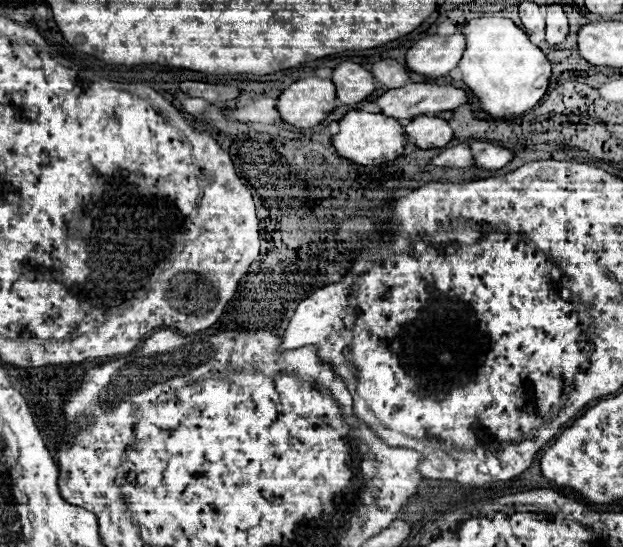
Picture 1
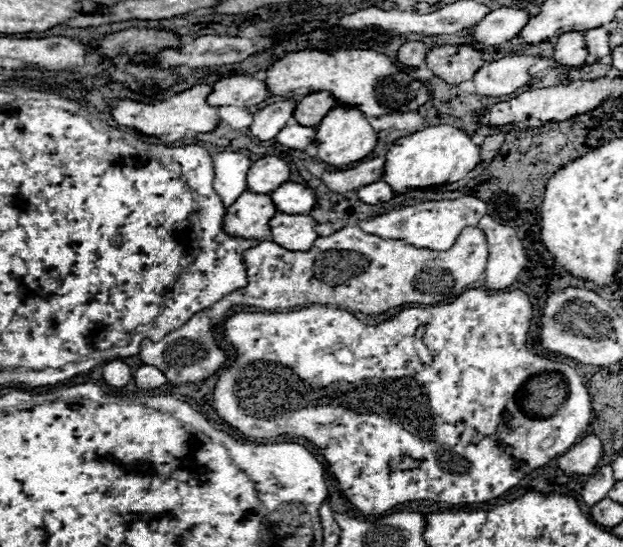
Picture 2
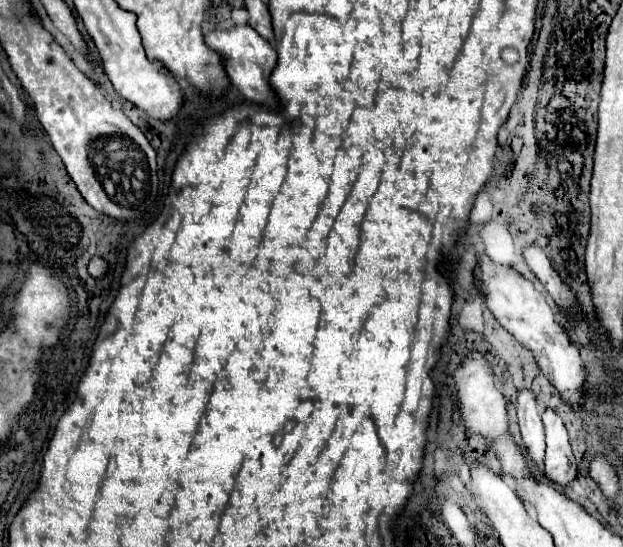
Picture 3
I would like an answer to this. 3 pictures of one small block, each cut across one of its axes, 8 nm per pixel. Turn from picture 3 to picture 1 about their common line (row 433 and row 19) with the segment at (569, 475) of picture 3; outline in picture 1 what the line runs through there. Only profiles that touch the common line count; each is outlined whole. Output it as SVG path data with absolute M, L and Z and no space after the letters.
M548 6L546 8L546 42L560 44L568 36L568 18L562 12L562 6Z

